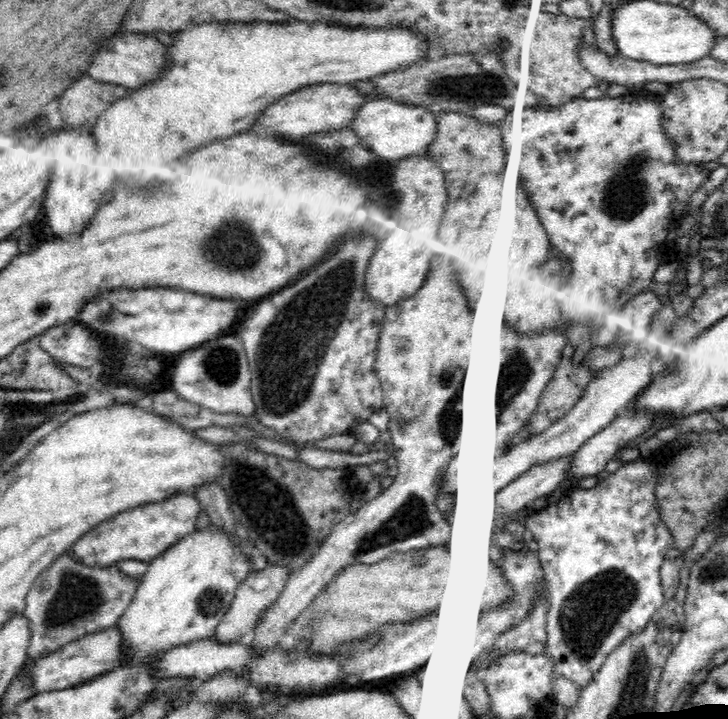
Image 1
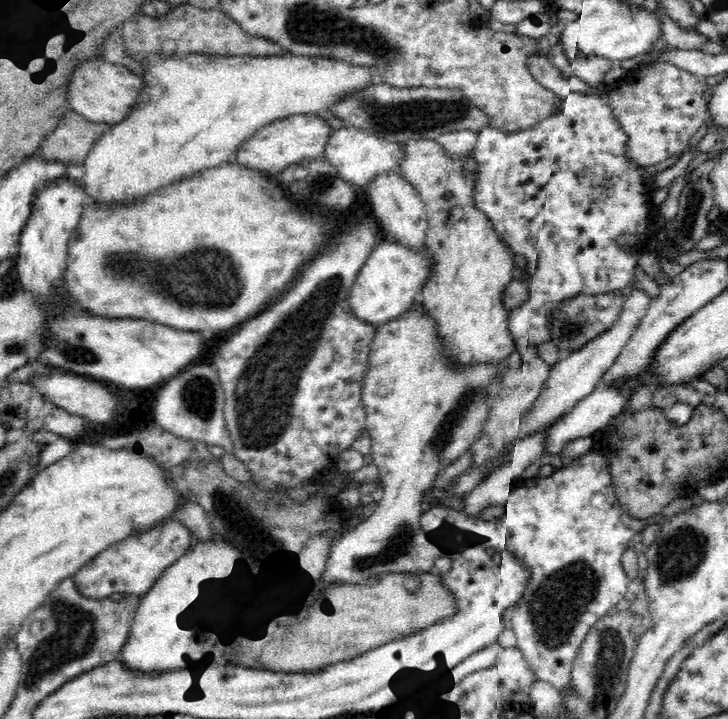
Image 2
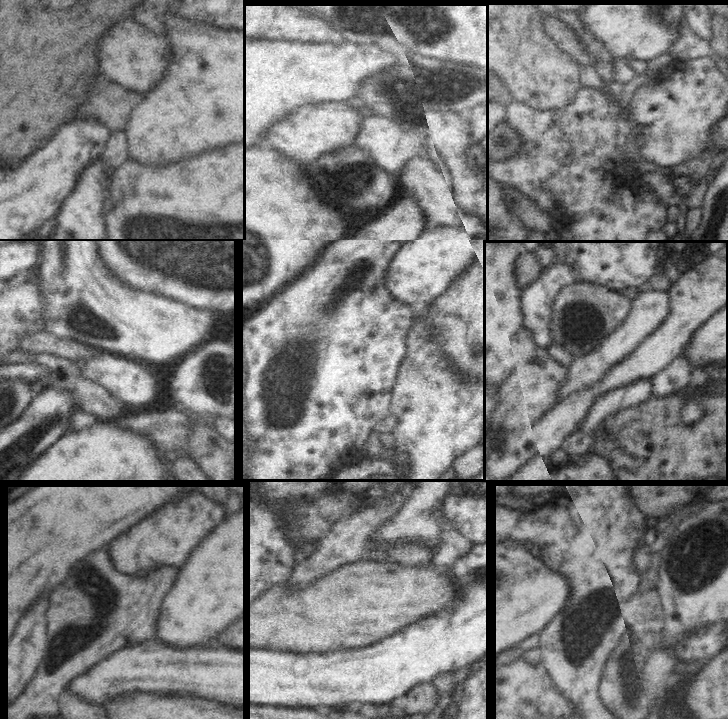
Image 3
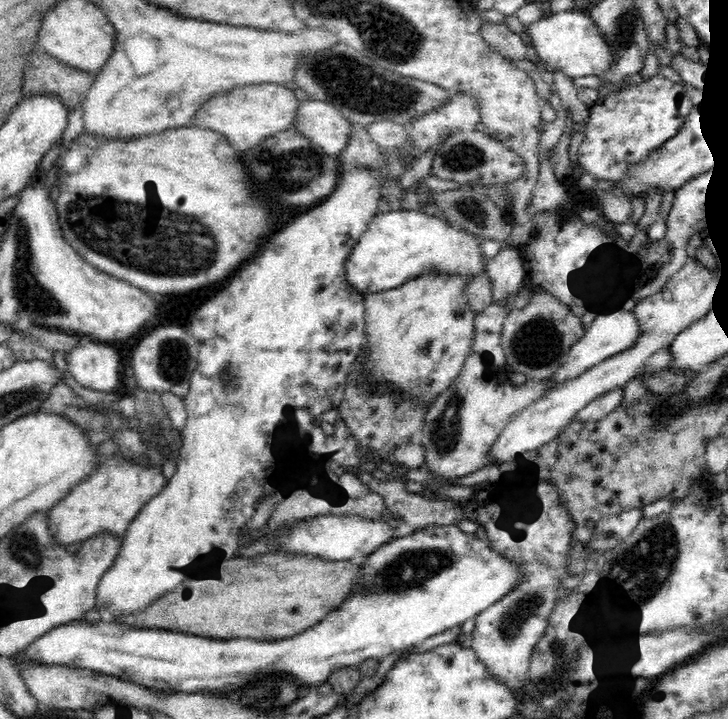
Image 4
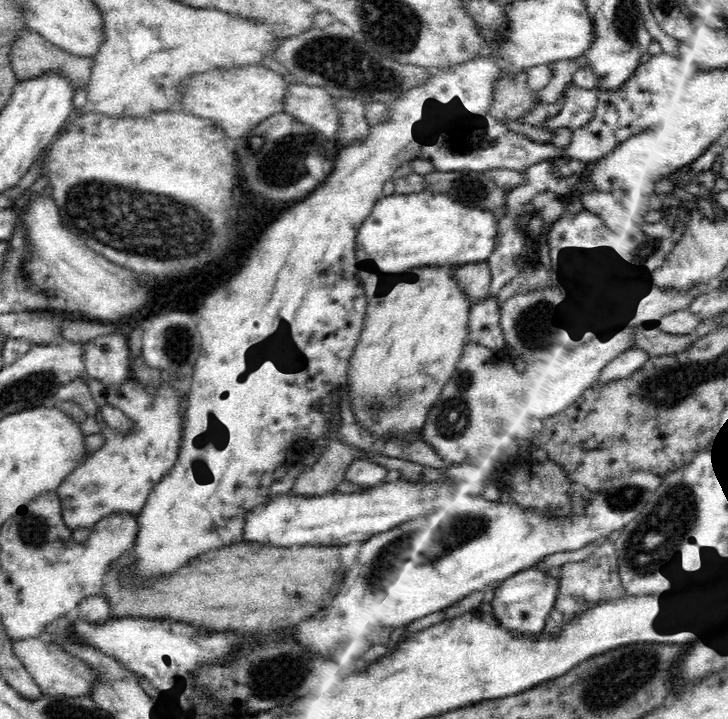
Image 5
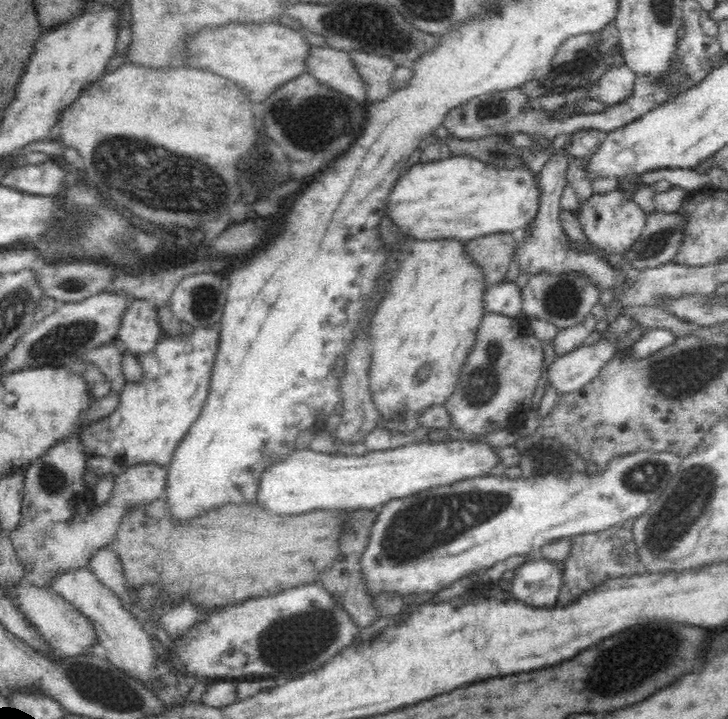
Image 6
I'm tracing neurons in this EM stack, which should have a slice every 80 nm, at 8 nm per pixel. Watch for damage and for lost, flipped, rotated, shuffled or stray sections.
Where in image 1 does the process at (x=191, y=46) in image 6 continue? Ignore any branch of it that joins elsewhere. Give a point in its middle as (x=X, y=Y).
(x=318, y=109)

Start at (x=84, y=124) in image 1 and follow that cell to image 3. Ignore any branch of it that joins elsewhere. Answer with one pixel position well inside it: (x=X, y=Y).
(x=112, y=105)

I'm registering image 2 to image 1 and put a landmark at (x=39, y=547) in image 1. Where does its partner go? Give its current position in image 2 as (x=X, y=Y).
(x=33, y=587)

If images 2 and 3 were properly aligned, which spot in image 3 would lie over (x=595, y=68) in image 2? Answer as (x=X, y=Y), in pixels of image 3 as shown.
(x=626, y=66)

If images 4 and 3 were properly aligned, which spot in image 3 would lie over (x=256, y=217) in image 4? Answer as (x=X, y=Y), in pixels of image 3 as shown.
(x=309, y=232)

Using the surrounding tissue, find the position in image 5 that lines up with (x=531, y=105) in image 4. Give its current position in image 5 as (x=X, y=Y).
(x=530, y=86)

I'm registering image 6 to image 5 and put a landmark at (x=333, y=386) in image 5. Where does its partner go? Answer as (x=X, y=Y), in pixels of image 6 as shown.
(x=358, y=351)

